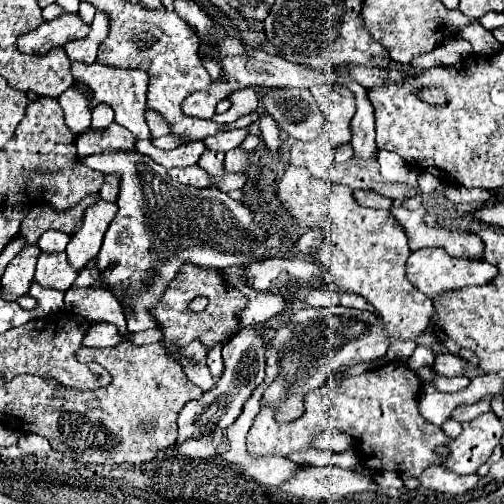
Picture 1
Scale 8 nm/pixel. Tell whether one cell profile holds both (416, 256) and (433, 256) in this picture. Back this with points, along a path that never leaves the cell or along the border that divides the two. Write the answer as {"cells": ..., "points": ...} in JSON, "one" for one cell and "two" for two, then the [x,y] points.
{"cells":"one","points":[[427,263]]}

